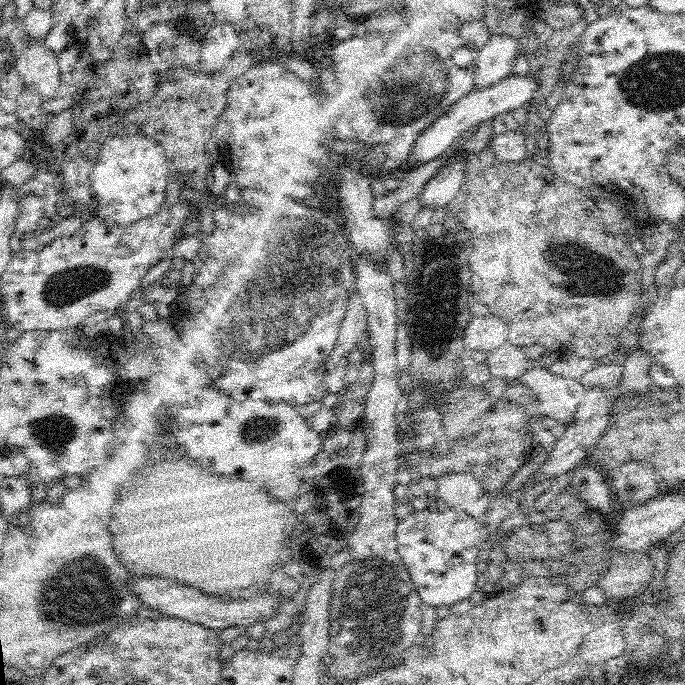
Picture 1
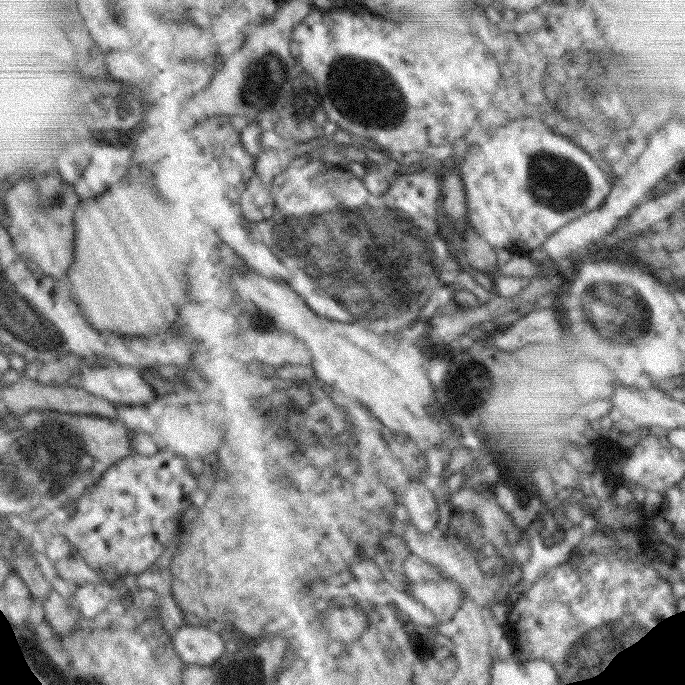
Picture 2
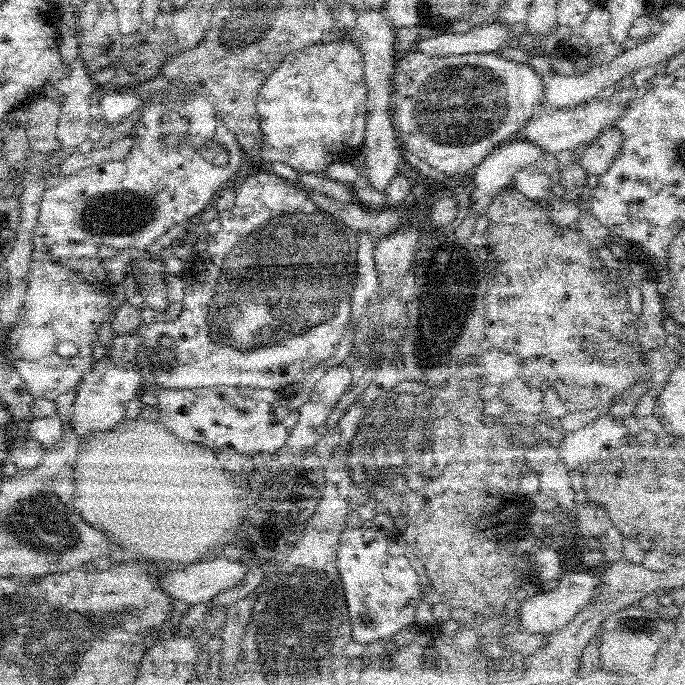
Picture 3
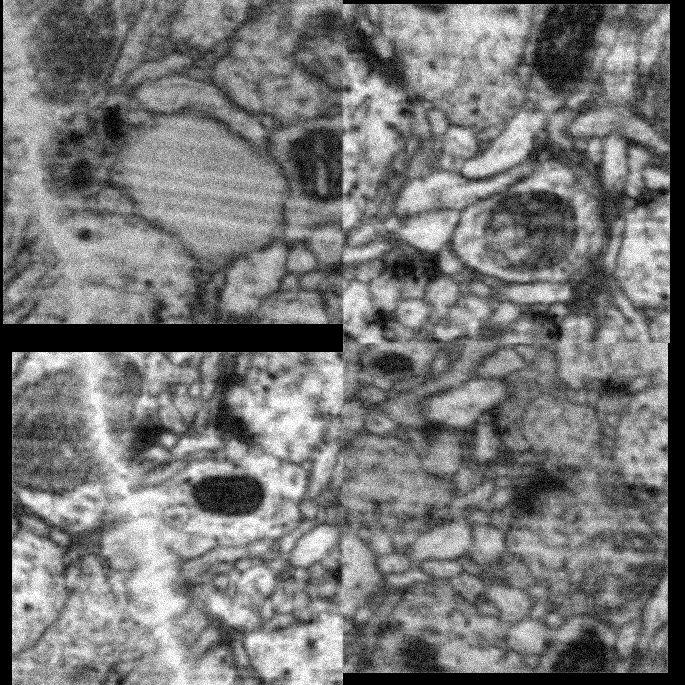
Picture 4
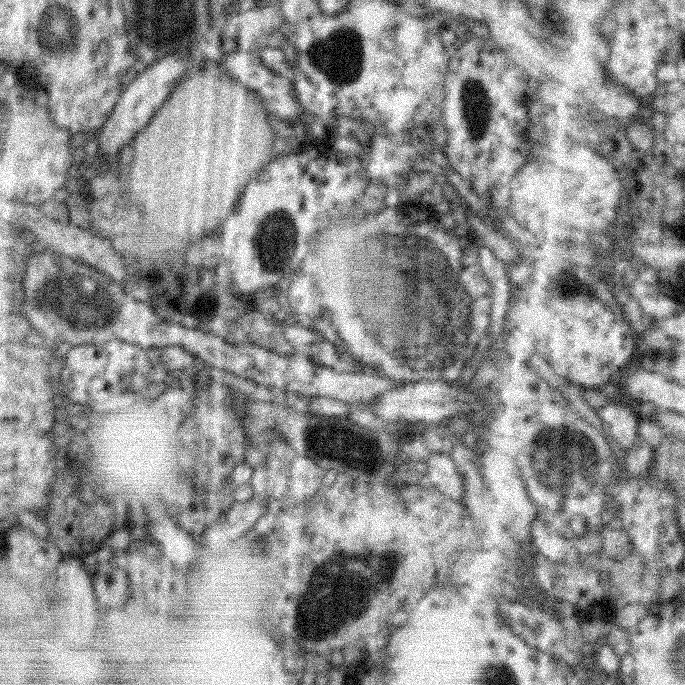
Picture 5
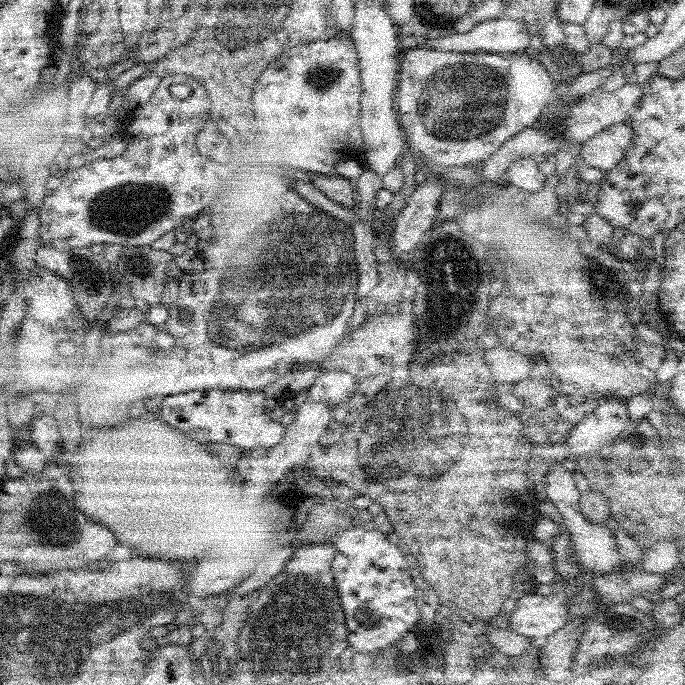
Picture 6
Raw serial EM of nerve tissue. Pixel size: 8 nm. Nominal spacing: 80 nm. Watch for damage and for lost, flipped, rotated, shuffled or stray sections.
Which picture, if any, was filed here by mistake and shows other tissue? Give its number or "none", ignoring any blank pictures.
none

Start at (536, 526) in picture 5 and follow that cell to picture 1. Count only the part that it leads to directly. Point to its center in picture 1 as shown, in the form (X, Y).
(495, 62)

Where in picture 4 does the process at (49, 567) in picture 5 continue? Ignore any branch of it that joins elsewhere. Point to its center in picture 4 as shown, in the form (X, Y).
(497, 364)

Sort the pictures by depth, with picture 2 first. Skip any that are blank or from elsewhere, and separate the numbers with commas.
2, 6, 3, 4, 1, 5

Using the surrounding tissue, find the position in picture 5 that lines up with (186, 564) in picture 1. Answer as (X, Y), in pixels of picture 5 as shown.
(170, 132)

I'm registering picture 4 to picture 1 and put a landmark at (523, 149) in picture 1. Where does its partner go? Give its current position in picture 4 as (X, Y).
(444, 129)

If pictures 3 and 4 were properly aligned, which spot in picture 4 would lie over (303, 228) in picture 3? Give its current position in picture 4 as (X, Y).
(40, 476)

